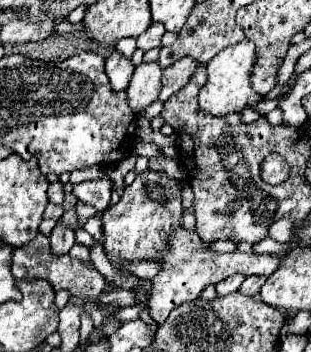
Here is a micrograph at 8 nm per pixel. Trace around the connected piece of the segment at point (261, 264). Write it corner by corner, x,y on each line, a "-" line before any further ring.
178,227
168,237
168,251
162,259
158,259
158,263
162,265
162,269
152,279
152,295
150,295
148,305
150,305
150,317
158,325
162,325
172,309
180,307
182,303
196,301
204,287
214,285
214,283
218,283
234,273
268,277
268,275
272,275
272,271
278,269
280,257
276,257
276,255
248,255
242,251
214,253
214,251
210,251
210,245
198,237
196,231
188,231
184,227

